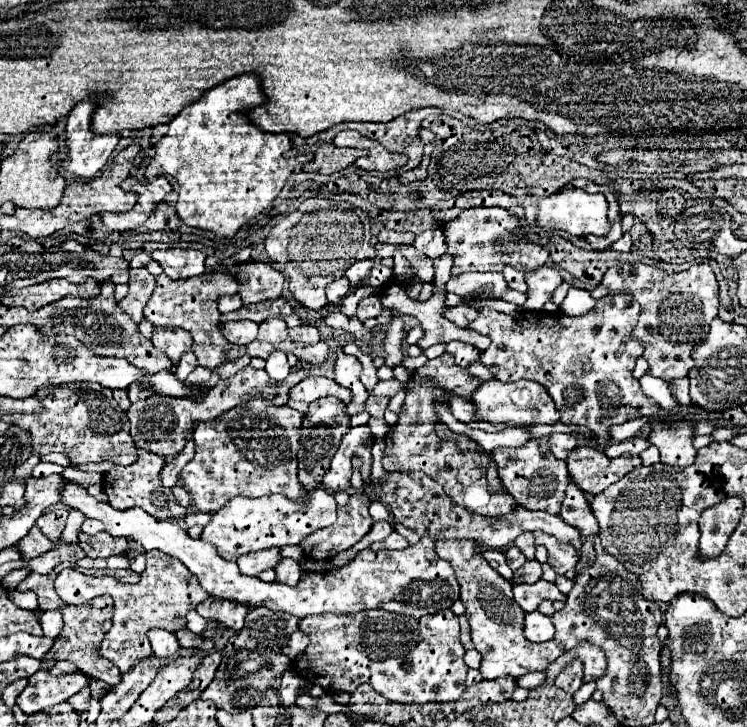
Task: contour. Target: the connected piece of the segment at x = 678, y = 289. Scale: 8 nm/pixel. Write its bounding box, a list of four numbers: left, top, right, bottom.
[601,262,719,382]

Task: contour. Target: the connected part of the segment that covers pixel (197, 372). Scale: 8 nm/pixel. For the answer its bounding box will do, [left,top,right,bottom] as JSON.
[185,366,219,388]

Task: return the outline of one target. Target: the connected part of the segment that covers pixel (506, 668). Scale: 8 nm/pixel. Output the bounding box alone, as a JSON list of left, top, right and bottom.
[435,540,561,680]

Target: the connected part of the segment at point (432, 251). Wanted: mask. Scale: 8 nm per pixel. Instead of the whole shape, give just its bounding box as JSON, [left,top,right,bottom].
[413,228,445,258]

